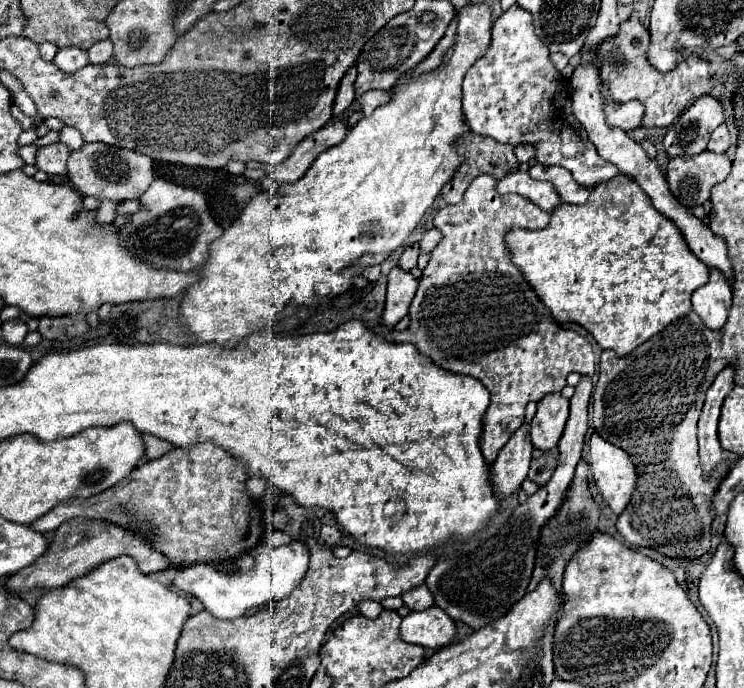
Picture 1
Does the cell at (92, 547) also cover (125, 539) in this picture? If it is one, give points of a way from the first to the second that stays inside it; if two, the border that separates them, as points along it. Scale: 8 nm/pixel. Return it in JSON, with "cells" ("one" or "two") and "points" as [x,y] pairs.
{"cells":"one","points":[[106,544]]}

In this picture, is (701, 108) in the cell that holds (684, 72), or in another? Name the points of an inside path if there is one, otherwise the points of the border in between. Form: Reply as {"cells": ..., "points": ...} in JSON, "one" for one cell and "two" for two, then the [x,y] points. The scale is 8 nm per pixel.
{"cells":"two","points":[[666,129],[672,126],[673,122],[676,122],[681,117],[681,114],[697,98],[710,95]]}

